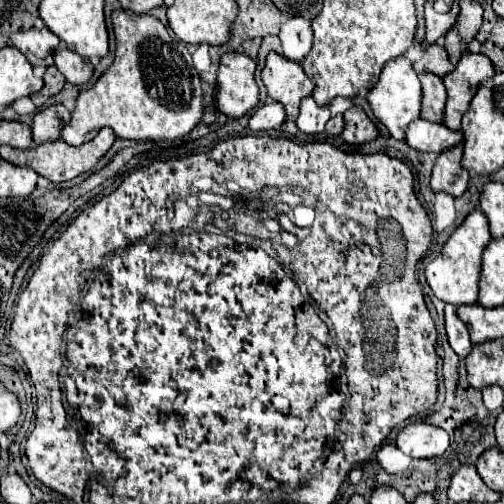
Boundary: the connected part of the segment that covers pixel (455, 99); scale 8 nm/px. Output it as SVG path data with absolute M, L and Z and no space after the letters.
M464 52L454 72L444 76L444 84L448 90L448 102L444 110L444 124L452 130L460 130L462 114L468 110L470 98L476 94L478 84L496 74L494 64L484 54Z

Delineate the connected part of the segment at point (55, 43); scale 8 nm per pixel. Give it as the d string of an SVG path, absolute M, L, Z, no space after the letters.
M48 28L16 32L10 36L10 44L18 48L32 66L50 66L54 50L60 48L60 40Z

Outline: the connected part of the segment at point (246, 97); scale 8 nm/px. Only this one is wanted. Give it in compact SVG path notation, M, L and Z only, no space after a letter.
M230 52L222 56L216 84L216 108L228 118L238 120L258 104L254 72L256 62L246 54Z

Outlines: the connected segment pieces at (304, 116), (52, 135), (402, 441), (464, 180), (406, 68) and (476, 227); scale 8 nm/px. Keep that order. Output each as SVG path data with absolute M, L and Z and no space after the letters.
M312 96L304 98L300 104L300 116L296 118L296 126L300 132L318 134L324 130L324 124L330 120L330 110L326 106L318 106Z
M54 104L50 108L44 108L34 116L32 122L32 138L36 144L54 142L60 138L62 126L70 120L70 112L62 104Z
M414 422L398 434L396 446L412 458L438 458L450 448L450 438L448 432L438 426Z
M454 146L438 156L432 170L432 190L446 192L450 196L462 196L468 188L468 172L460 164L462 146Z
M398 56L396 60L390 60L384 66L378 84L368 92L368 102L372 106L374 116L388 128L392 138L396 138L400 142L406 142L406 126L410 122L418 120L420 110L422 110L422 86L420 86L418 74L414 72L408 58Z
M476 210L474 214L466 216L462 226L458 226L454 230L454 234L444 244L440 258L432 260L426 266L426 280L428 280L436 298L452 304L454 308L458 308L462 304L476 304L478 302L478 280L480 280L480 270L482 270L482 252L488 242L490 242L488 218L480 210Z

